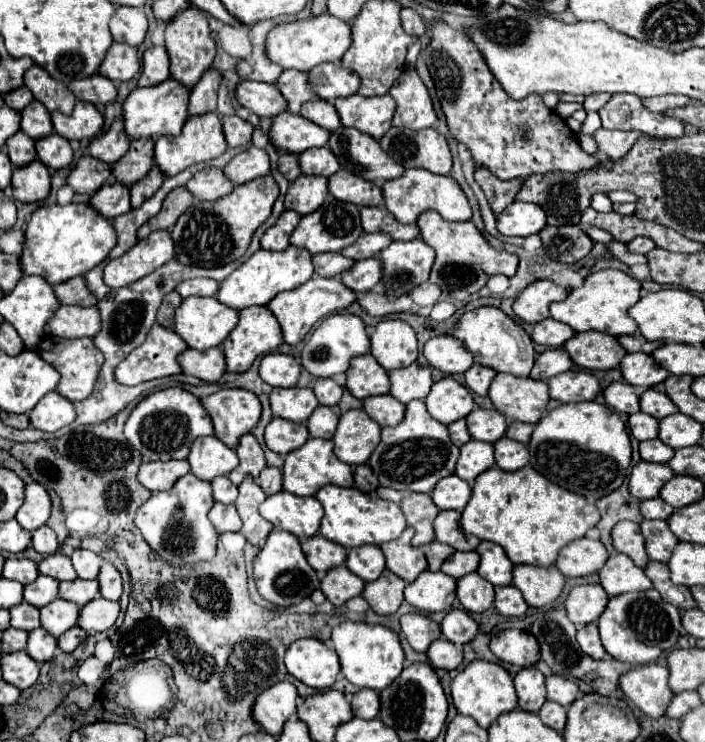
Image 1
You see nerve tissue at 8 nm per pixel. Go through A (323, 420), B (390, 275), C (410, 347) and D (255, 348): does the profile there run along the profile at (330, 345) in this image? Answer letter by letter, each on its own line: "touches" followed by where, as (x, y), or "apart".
A: apart
B: apart
C: touches (369, 340)
D: apart

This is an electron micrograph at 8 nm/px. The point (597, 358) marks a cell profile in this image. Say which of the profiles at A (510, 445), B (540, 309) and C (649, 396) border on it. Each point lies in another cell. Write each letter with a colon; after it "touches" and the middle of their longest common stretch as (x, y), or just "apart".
A: apart
B: apart
C: apart

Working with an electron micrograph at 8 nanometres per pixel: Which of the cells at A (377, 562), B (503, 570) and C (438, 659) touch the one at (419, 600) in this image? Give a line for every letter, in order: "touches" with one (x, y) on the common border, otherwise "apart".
A: apart
B: apart
C: apart

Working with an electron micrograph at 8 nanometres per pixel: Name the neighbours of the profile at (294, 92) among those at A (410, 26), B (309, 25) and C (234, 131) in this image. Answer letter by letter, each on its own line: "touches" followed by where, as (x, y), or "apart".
A: apart
B: touches (295, 70)
C: apart

